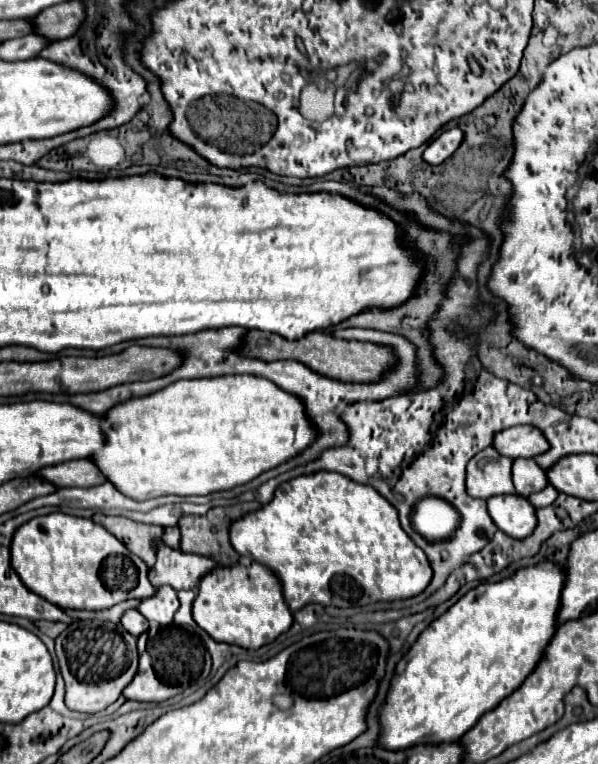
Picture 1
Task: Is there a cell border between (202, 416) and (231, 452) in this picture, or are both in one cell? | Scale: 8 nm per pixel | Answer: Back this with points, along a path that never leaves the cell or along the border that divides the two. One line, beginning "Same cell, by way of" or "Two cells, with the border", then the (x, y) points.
Same cell, by way of (216, 436)

